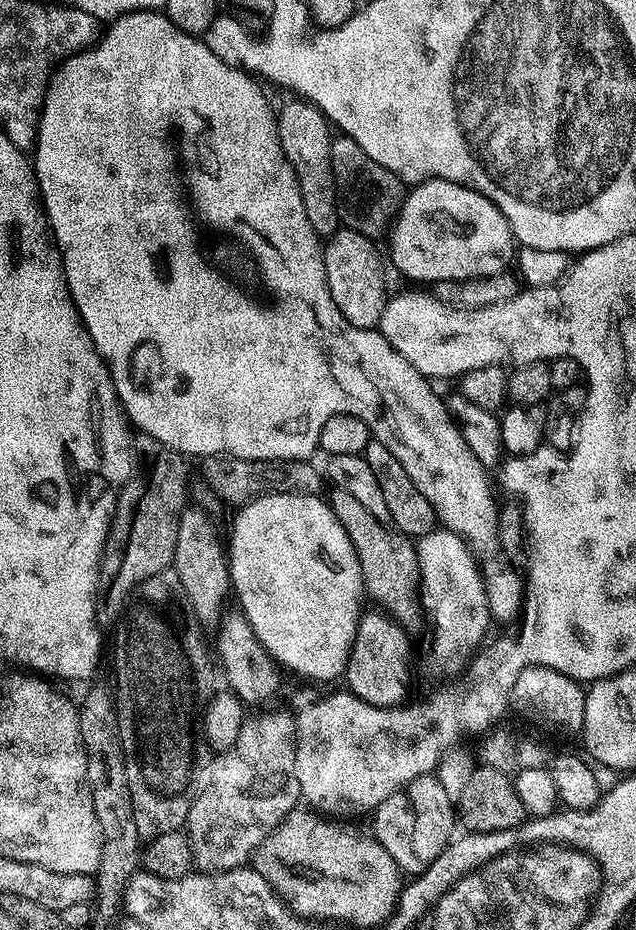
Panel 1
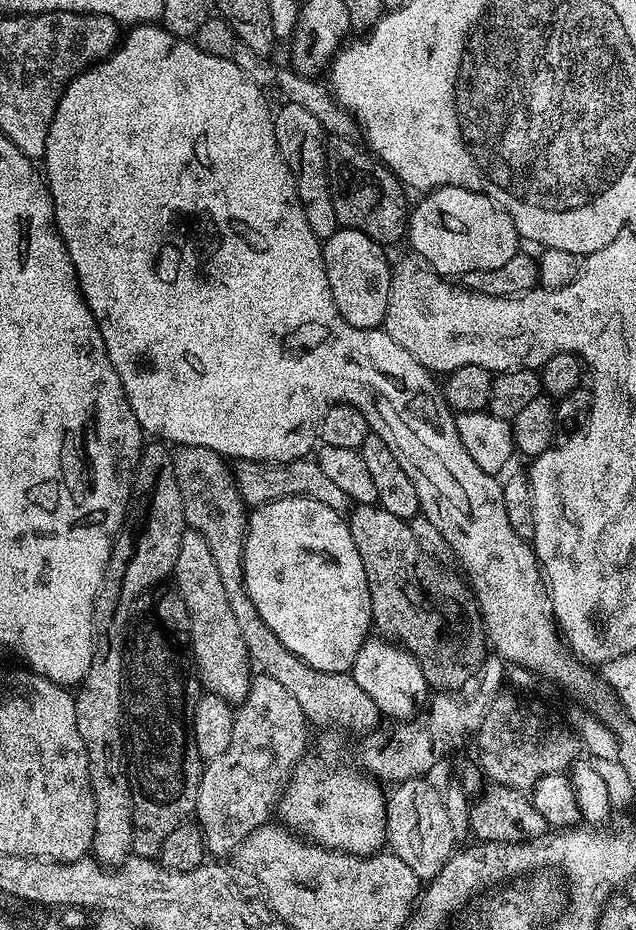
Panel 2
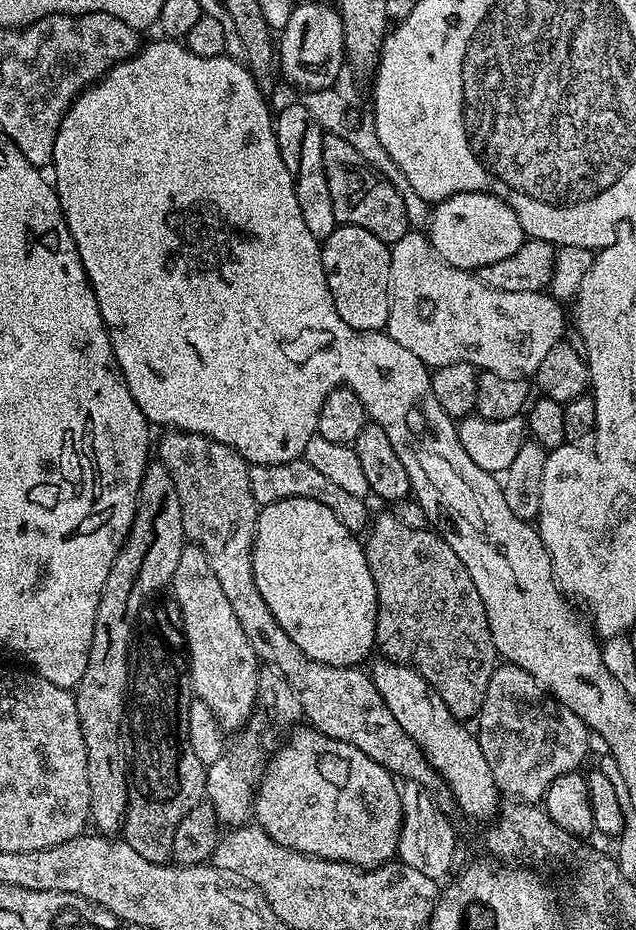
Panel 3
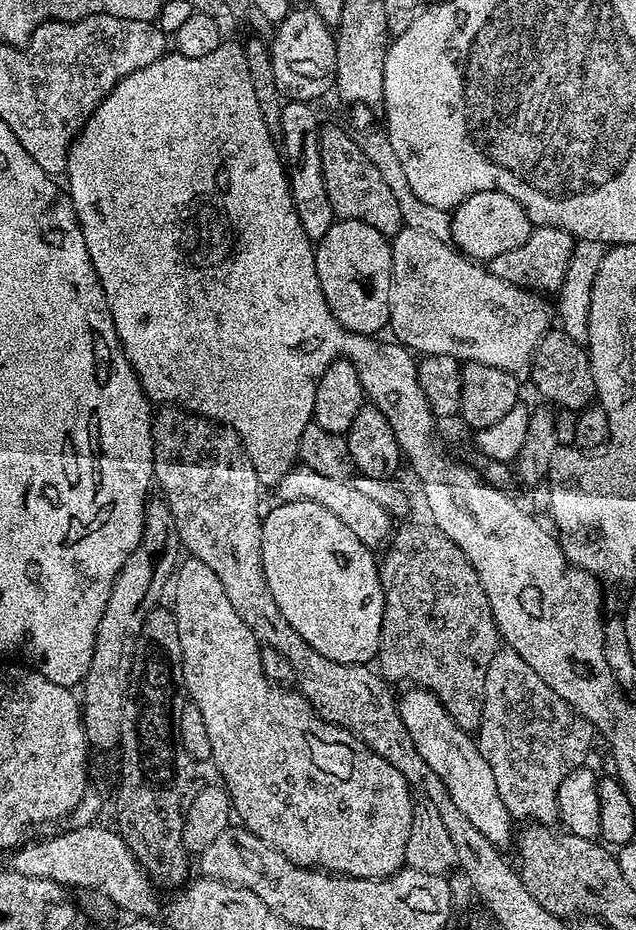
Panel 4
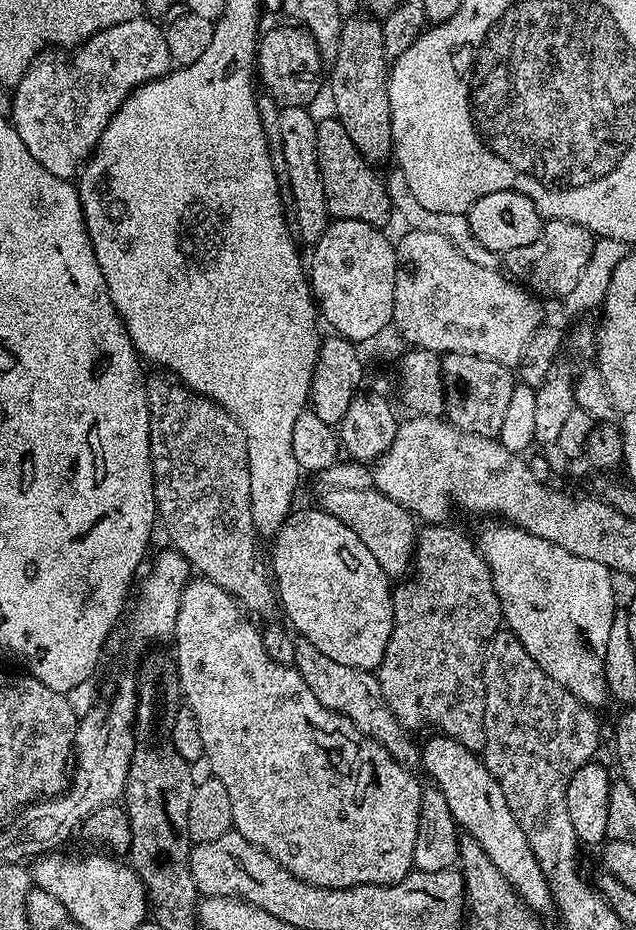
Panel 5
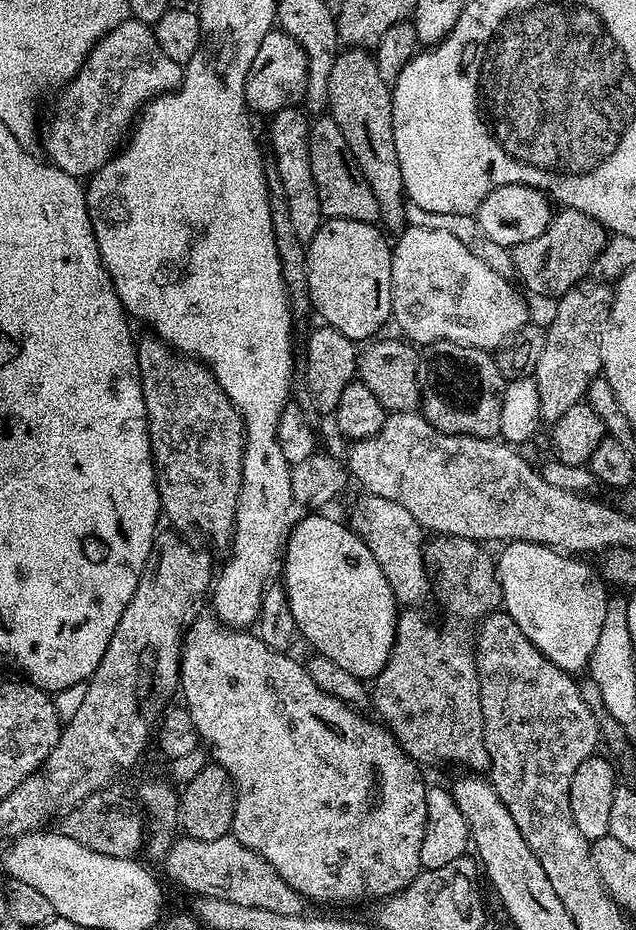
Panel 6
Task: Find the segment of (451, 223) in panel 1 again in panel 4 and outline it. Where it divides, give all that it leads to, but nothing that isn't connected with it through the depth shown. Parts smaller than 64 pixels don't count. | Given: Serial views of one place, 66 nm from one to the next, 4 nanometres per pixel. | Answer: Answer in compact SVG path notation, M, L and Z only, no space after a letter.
M495 190L470 194L470 198L466 198L451 213L451 222L451 243L469 260L477 262L493 260L498 258L498 254L506 254L506 250L522 246L522 242L530 238L534 227L526 210L517 200Z

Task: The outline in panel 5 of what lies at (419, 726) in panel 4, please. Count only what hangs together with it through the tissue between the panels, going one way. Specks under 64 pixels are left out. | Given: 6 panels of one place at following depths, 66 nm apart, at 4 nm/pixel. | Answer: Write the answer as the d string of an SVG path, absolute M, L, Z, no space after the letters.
M432 734L422 744L422 768L433 776L435 787L440 789L446 798L446 806L454 814L457 825L467 835L473 836L481 844L492 863L498 866L513 890L523 900L524 906L535 914L552 912L552 890L540 865L539 858L530 850L530 842L526 842L526 834L522 826L518 826L518 818L510 810L506 802L506 794L502 794L502 786L490 774L483 759L457 740L443 734Z

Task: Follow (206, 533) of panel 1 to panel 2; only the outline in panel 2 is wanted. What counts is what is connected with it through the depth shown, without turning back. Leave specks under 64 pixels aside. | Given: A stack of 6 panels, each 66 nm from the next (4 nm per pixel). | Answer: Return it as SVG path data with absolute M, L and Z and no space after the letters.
M185 530L182 534L182 546L174 569L174 587L186 602L192 619L192 659L196 662L199 683L226 701L244 701L252 685L254 668L238 630L238 622L228 605L222 574L218 574L214 554L210 554L210 546L206 546L206 538L200 532Z

